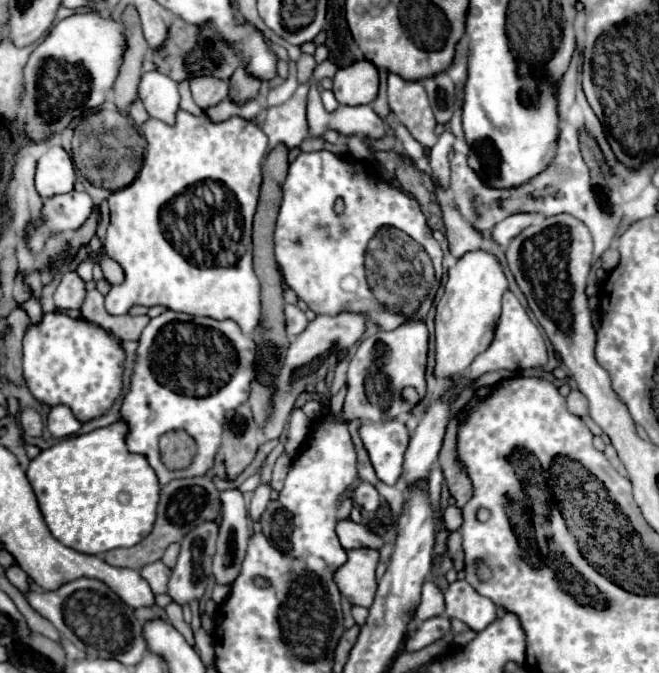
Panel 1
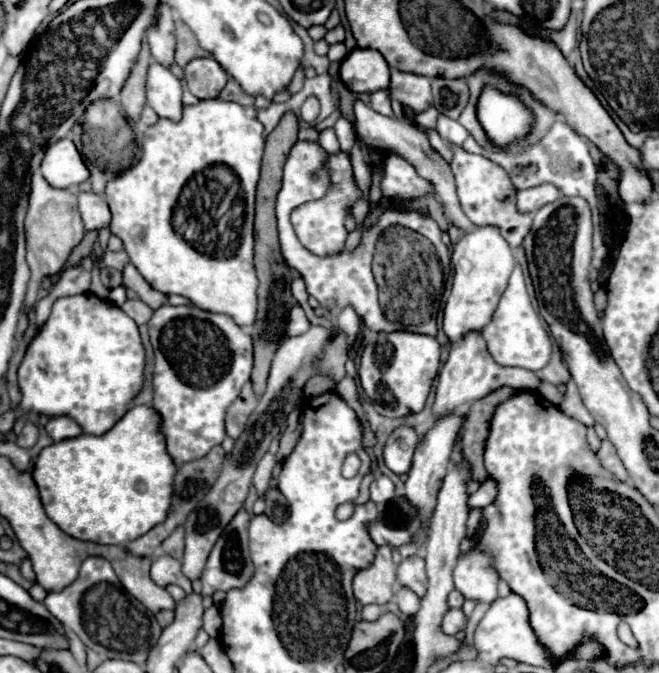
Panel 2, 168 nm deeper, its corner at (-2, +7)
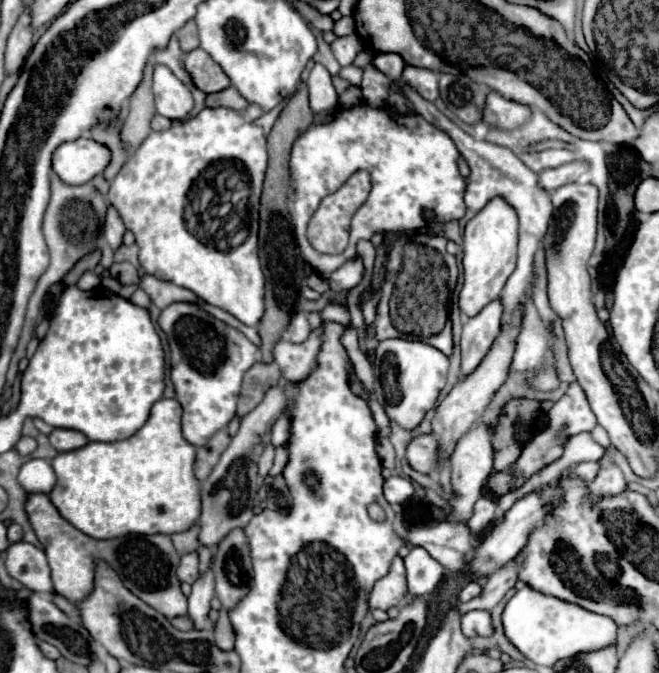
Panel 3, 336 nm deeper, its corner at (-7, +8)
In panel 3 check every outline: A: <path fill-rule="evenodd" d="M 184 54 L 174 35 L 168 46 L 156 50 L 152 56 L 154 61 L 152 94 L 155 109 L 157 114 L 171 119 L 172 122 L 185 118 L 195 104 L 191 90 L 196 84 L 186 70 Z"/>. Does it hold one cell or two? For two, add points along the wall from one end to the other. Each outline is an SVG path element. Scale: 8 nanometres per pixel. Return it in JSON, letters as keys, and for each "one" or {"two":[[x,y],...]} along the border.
{"A":{"two":[[154,64],[159,63],[167,66],[191,89]]}}

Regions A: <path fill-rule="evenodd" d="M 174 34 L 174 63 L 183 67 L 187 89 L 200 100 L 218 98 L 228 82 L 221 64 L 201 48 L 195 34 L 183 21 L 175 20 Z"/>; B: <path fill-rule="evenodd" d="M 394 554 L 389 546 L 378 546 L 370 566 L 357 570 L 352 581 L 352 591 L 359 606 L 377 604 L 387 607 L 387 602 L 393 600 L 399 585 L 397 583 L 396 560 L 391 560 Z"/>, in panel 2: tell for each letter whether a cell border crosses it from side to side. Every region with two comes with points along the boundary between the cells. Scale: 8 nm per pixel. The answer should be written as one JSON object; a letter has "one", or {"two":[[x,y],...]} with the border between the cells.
{"A":{"two":[[212,57],[191,59],[183,67]]},"B":"one"}

